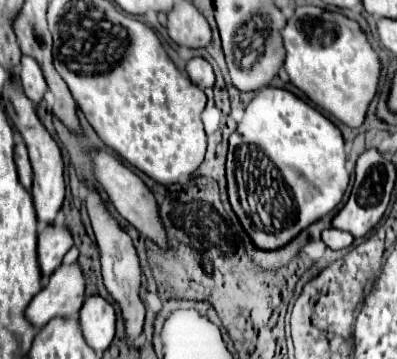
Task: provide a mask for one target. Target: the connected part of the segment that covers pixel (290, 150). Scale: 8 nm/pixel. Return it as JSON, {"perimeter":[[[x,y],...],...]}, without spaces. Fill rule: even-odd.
{"perimeter":[[[264,87],[250,101],[244,119],[238,123],[238,129],[230,135],[226,177],[232,209],[238,215],[246,233],[260,249],[282,247],[290,239],[294,239],[300,229],[306,229],[310,223],[330,213],[341,202],[350,180],[346,162],[347,154],[342,133],[340,131],[336,133],[336,127],[324,115],[320,115],[314,107],[310,107],[306,101],[298,99],[294,93],[286,89]],[[310,181],[314,181],[314,185]],[[280,217],[288,217],[288,227],[276,227],[284,225],[284,219]]]}

